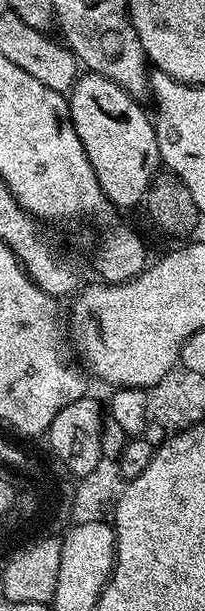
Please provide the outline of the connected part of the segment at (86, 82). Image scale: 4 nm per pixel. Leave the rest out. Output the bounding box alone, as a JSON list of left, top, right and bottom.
[67,71,161,208]

